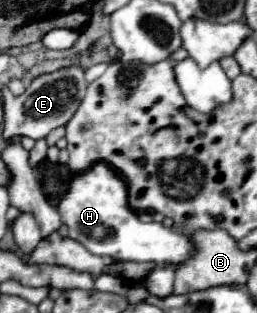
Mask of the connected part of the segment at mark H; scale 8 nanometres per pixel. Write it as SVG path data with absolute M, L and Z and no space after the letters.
M101 161L71 181L69 191L57 209L61 221L69 227L69 237L85 245L93 255L113 257L117 261L155 263L157 267L179 267L197 253L197 245L189 231L175 225L167 227L155 221L140 221L138 213L131 211L127 205L127 187L123 179Z

